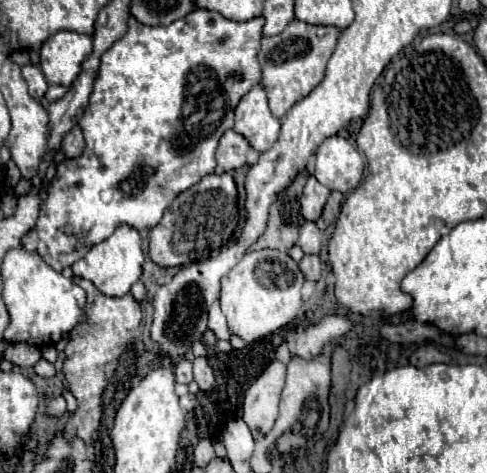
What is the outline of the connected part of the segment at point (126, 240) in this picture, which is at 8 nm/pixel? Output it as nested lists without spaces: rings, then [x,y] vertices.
[[[120,225],[106,241],[92,245],[90,251],[72,265],[72,271],[82,279],[90,279],[104,295],[122,297],[138,281],[142,273],[142,261],[144,261],[144,253],[142,253],[140,233],[130,225]]]

